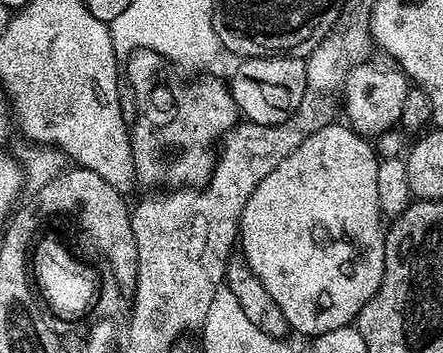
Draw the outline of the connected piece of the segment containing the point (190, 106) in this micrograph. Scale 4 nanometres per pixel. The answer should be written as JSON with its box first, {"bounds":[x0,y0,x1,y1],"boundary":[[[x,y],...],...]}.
{"bounds":[124,50,240,188],"boundary":[[[134,50],[125,59],[124,78],[130,81],[130,90],[134,93],[134,106],[138,115],[132,118],[130,126],[130,147],[134,161],[134,176],[146,188],[201,188],[210,181],[216,161],[216,147],[228,131],[239,125],[240,115],[230,87],[218,78],[202,76],[199,82],[190,82],[187,86],[180,83],[162,82],[168,63],[161,54],[151,50]]]}

